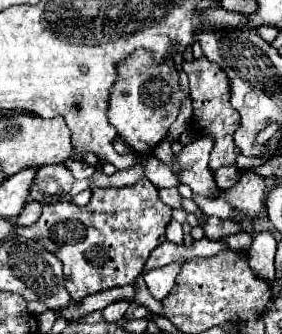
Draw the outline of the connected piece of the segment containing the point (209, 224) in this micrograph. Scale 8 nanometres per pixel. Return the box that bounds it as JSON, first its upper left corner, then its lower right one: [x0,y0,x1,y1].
[202,216,240,240]

